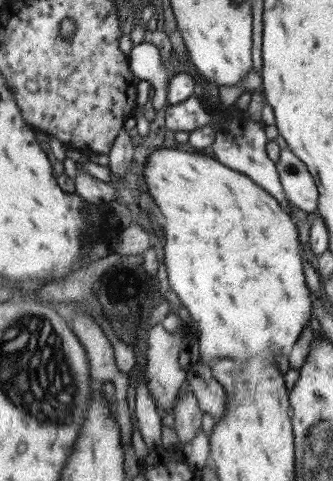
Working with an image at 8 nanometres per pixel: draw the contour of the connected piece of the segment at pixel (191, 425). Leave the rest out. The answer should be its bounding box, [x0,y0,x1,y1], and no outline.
[174,394,202,446]

